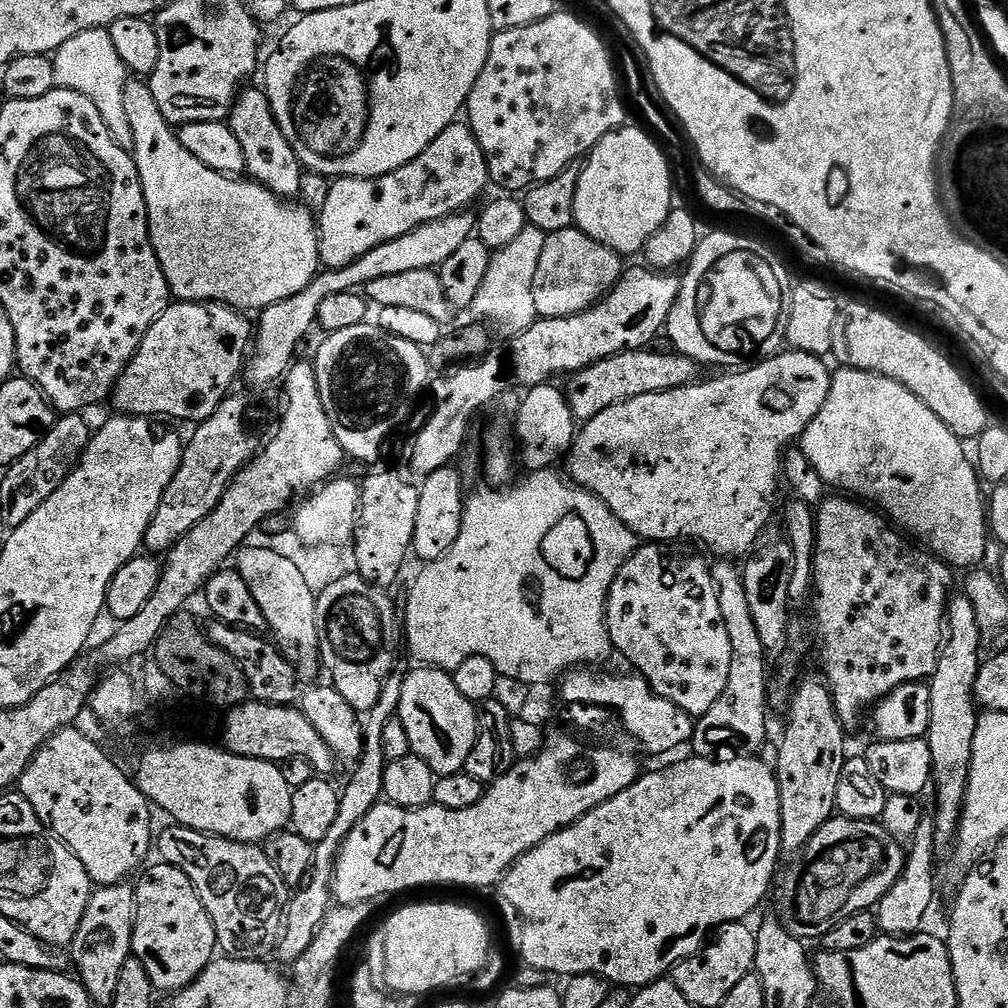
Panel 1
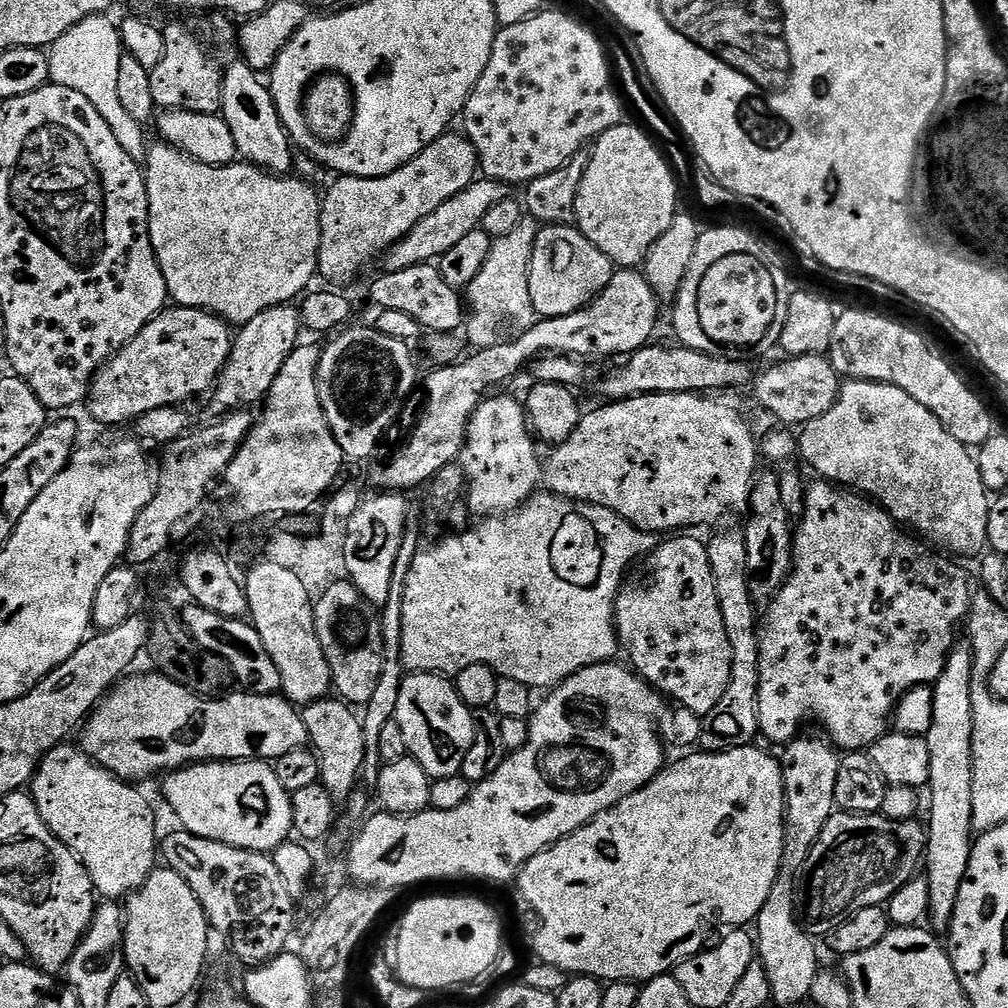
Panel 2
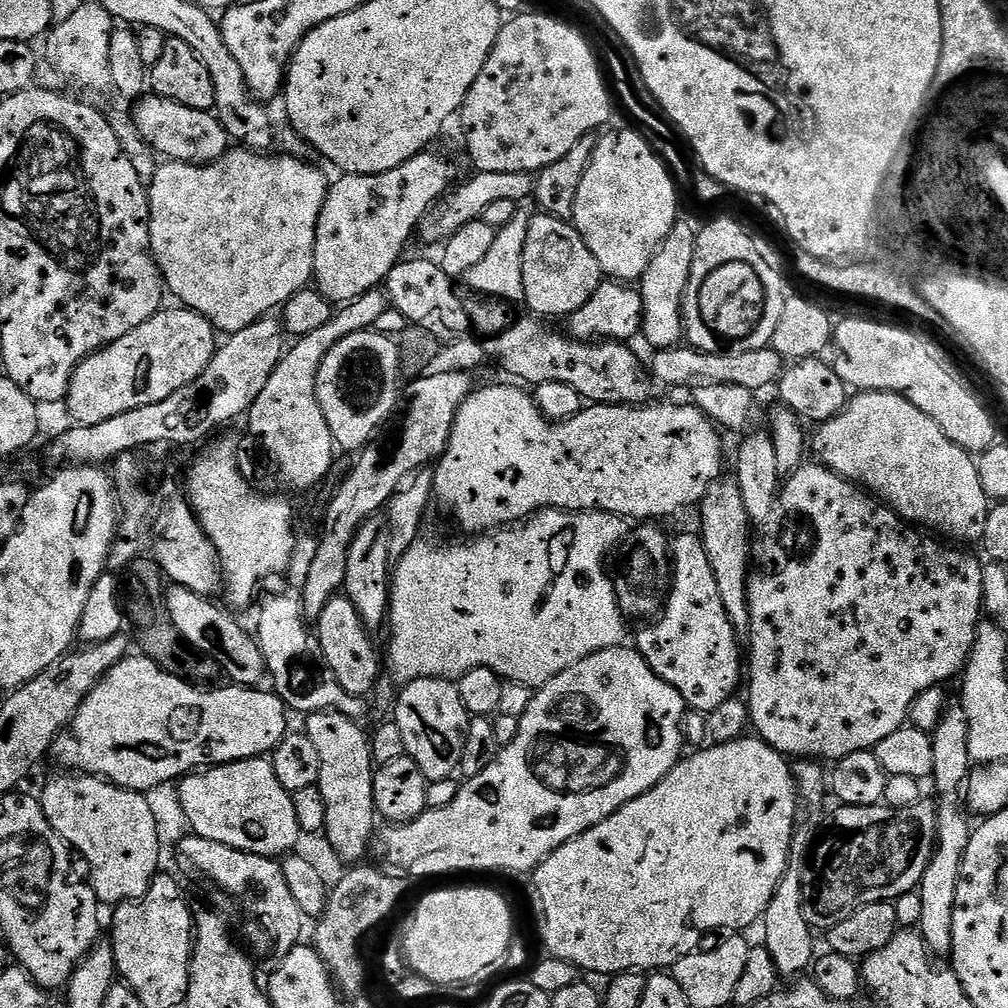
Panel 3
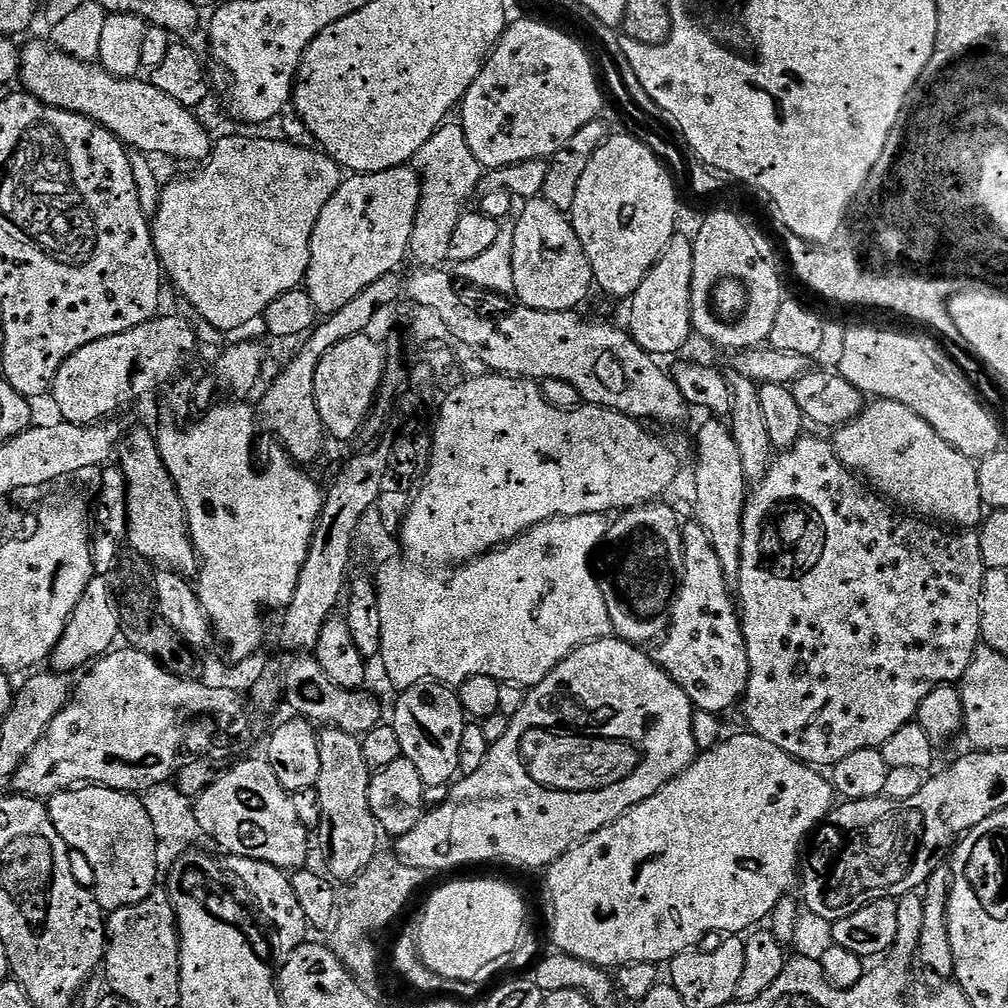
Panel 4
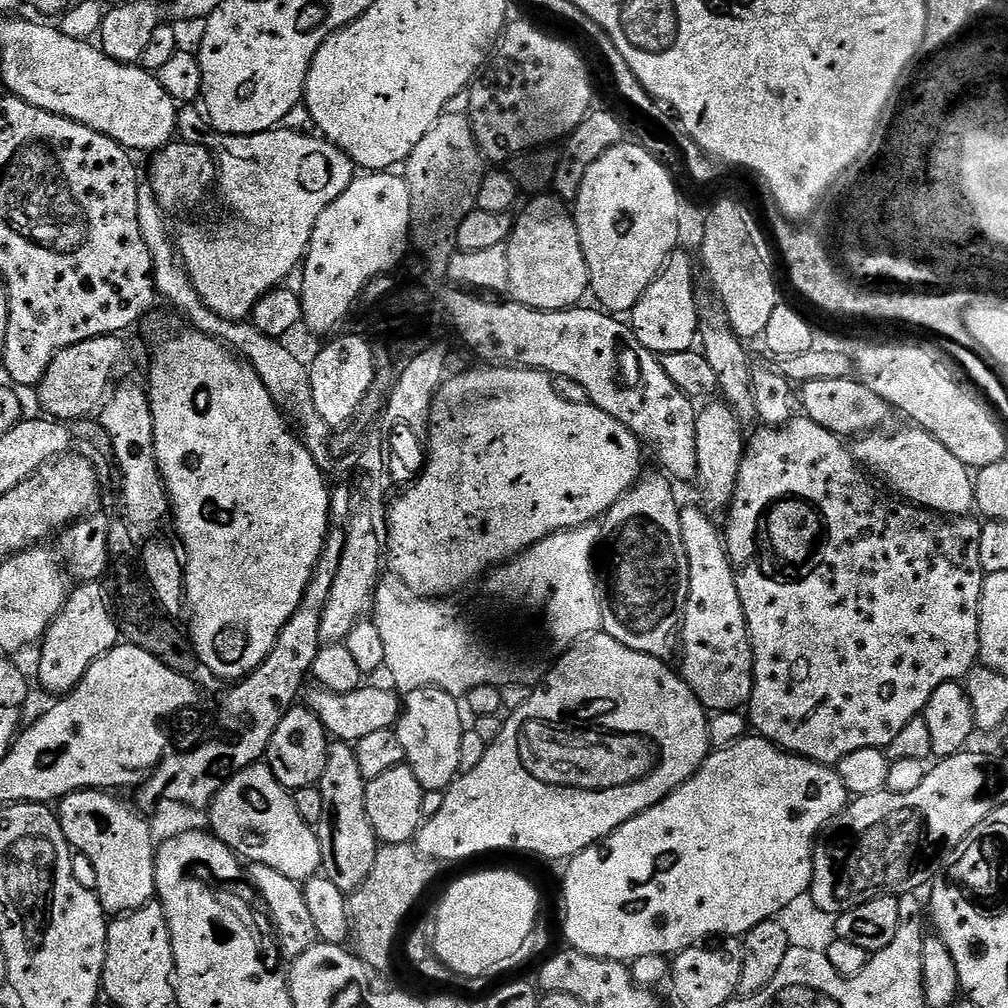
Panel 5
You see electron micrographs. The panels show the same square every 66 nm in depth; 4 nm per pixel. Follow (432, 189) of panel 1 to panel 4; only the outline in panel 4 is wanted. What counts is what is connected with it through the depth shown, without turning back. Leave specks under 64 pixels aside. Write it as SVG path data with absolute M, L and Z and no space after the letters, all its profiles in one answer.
M415 168L352 174L322 206L310 238L310 266L306 290L317 313L333 316L346 302L358 298L370 282L397 271L409 255L411 231L418 214L421 179Z

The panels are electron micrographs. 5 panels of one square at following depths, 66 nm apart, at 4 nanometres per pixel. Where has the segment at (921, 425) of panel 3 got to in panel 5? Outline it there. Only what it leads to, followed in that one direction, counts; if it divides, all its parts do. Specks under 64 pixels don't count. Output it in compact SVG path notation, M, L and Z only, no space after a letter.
M907 427L897 432L873 430L861 435L851 445L856 463L867 469L873 477L881 476L893 488L891 491L909 504L929 508L949 518L967 517L976 506L973 473L962 462L958 462L958 458L954 458L946 446L942 446L938 438L922 428Z

